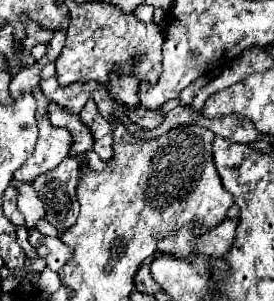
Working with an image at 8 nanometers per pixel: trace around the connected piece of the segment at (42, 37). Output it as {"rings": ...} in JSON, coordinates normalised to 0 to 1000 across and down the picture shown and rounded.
{"rings":[[[113,86],[99,126],[84,133],[84,153],[91,153],[91,166],[113,166],[113,159],[135,153],[135,146],[164,146],[164,153],[172,153],[172,146],[186,140],[186,126],[193,126],[193,106],[157,100],[157,93],[142,93],[142,86]]]}

